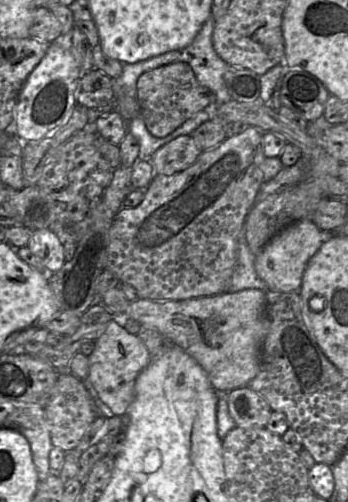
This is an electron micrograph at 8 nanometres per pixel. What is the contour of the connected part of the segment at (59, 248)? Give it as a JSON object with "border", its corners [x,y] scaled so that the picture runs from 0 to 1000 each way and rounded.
{"border":[[[141,454],[92,460],[80,488],[118,516],[135,544],[170,540],[190,522],[184,488]]]}

